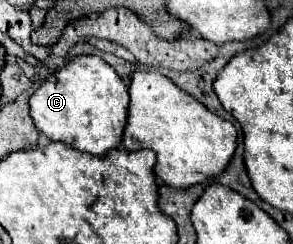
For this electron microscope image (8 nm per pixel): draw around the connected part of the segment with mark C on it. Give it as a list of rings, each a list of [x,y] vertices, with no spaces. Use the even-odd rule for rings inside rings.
[[[79,55],[45,79],[41,87],[31,95],[29,105],[35,127],[51,141],[63,141],[65,145],[91,155],[105,155],[109,149],[119,147],[119,137],[123,135],[123,121],[127,119],[127,85],[101,57]]]

